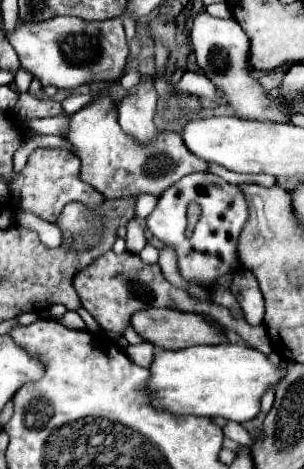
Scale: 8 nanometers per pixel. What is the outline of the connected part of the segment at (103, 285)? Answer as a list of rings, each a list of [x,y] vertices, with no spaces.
[[[112,250],[106,252],[104,256],[100,256],[98,260],[94,260],[88,268],[80,270],[74,278],[74,288],[82,300],[82,306],[94,316],[94,320],[100,324],[100,328],[110,330],[114,334],[122,334],[124,328],[130,324],[130,318],[134,312],[138,310],[146,310],[146,308],[174,308],[180,312],[198,312],[198,314],[206,314],[212,316],[214,320],[222,322],[224,328],[230,328],[234,332],[240,334],[242,340],[248,342],[248,346],[260,350],[262,354],[270,354],[272,346],[270,346],[270,338],[266,332],[266,326],[250,326],[246,322],[246,318],[236,318],[236,314],[232,310],[228,310],[226,306],[220,306],[212,300],[198,300],[198,298],[190,298],[190,294],[186,294],[186,290],[172,286],[164,274],[160,274],[160,266],[158,264],[144,264],[138,254],[132,252],[122,252],[120,256],[114,254]]]

